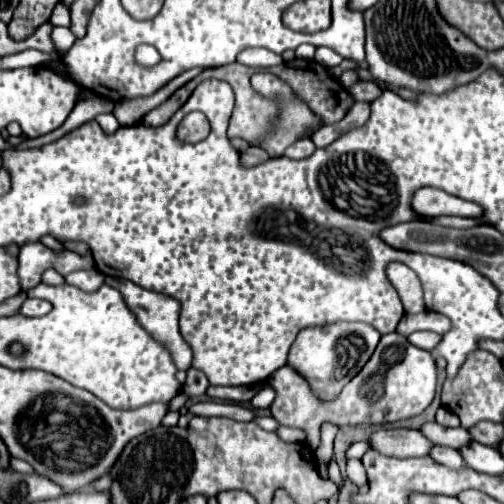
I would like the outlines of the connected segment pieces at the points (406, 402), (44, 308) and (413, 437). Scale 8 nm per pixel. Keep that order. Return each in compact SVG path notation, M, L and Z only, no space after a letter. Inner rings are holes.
M399 332L383 334L369 364L361 368L361 372L343 388L335 402L323 404L319 402L307 382L289 366L283 366L271 376L269 384L275 390L275 400L271 402L269 410L271 416L281 426L291 426L305 430L303 424L313 422L315 432L307 432L307 444L317 450L319 448L319 426L323 422L333 422L339 426L361 426L361 424L389 424L397 420L405 420L411 416L421 414L435 396L435 382L437 382L437 366L433 356L427 350L415 348L407 336Z
M27 298L25 304L21 306L23 316L43 316L49 310L51 310L51 304L45 300L37 300L37 298Z
M377 430L369 436L369 446L373 450L383 452L383 456L395 458L411 458L411 456L427 456L431 450L431 442L419 430Z

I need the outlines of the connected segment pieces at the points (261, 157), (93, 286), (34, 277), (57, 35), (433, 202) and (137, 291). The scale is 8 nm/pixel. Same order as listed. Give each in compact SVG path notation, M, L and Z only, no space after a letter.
M247 148L239 156L241 156L243 166L255 166L255 164L261 164L267 160L267 152L263 152L263 148Z
M81 270L81 272L73 272L71 276L65 276L65 282L71 286L77 286L85 292L95 292L103 286L105 276L99 270Z
M41 242L23 244L19 248L19 278L21 288L29 290L35 288L41 282L41 276L45 270L55 268L55 262L59 260L59 254L47 248Z
M63 26L53 28L53 34L51 36L53 36L53 42L57 44L59 50L69 50L73 46L73 42L75 42L73 32L69 28L63 28Z
M421 188L413 196L413 210L419 212L425 218L435 218L435 216L445 216L445 214L455 214L455 216L481 216L483 210L467 200L461 200L457 196L451 196L443 190L437 188Z
M107 278L105 284L115 288L123 296L123 302L135 314L135 318L143 326L143 330L147 330L149 336L155 342L161 342L167 348L167 352L171 354L171 360L175 362L177 370L189 370L189 366L191 366L191 348L179 332L179 302L169 298L169 296L157 294L157 292L147 292L141 286L129 282L129 280L123 280L123 278Z

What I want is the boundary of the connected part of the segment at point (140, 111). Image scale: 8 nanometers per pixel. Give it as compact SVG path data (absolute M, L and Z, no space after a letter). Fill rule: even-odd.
M193 68L183 72L181 76L173 78L167 86L163 86L161 90L157 90L155 94L147 96L147 98L133 98L133 100L119 100L113 108L113 116L119 120L121 126L133 126L139 124L143 120L143 116L147 112L151 112L151 108L157 108L159 104L163 104L177 88L181 88L183 84L187 84L191 78L195 78L201 72L201 68Z

